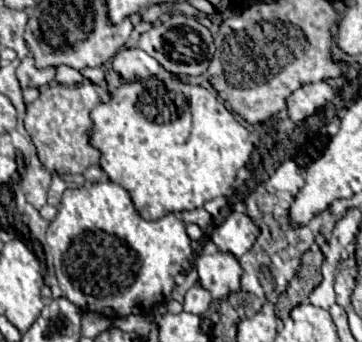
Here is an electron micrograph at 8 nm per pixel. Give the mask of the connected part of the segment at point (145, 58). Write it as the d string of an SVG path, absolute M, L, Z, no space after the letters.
M122 48L112 60L112 68L126 82L134 82L154 76L162 66L140 48Z

